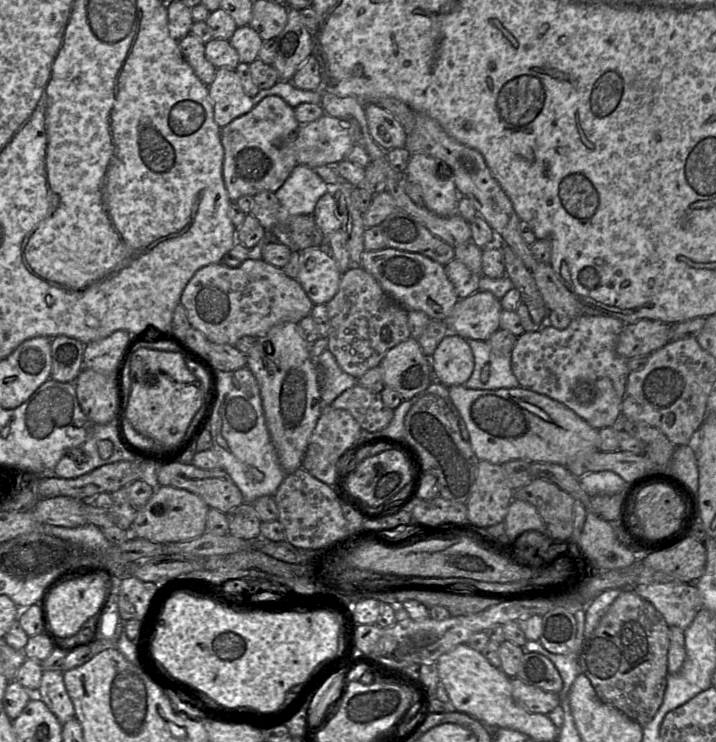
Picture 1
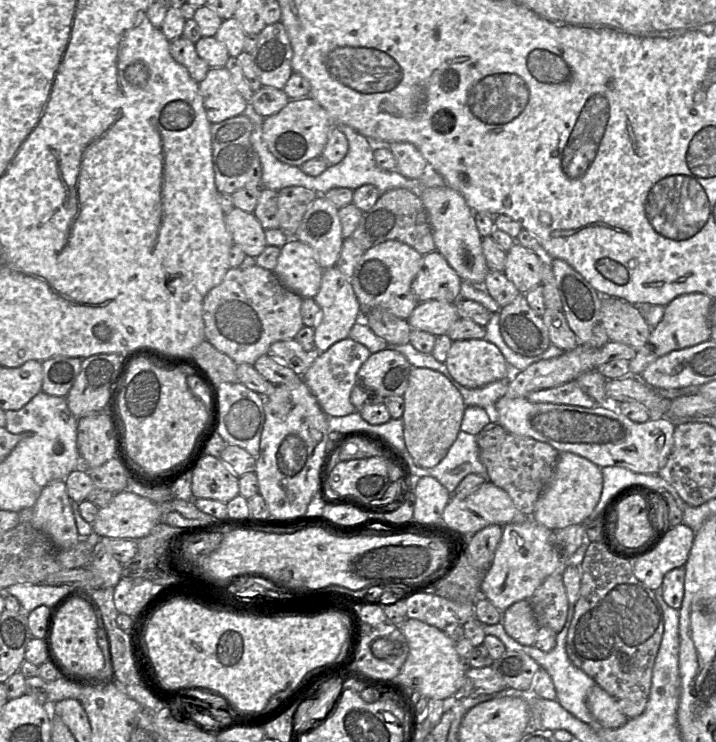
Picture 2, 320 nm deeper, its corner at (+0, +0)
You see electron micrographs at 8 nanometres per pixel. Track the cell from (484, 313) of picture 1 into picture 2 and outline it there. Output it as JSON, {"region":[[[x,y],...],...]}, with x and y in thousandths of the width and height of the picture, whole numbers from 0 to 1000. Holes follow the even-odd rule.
{"region":[[[598,404],[584,408],[568,433],[575,443],[615,453],[624,450],[641,429],[637,408]]]}

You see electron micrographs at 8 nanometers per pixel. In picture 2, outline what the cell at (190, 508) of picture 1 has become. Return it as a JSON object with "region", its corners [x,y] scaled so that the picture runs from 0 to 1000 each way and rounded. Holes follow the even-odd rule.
{"region":[[[180,660],[159,664],[155,677],[137,687],[130,717],[141,724],[196,728],[222,705],[222,682]]]}

